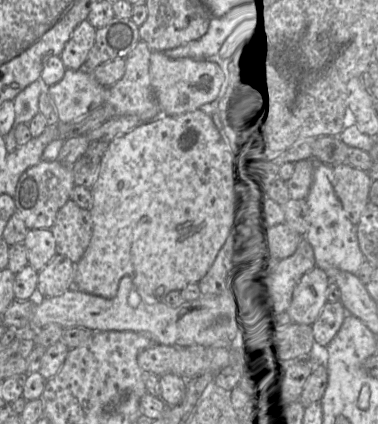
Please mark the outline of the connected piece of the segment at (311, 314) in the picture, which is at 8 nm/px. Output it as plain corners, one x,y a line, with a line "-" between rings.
315,267
305,273
298,283
290,312
301,324
312,325
328,302
327,288
331,282
326,271

